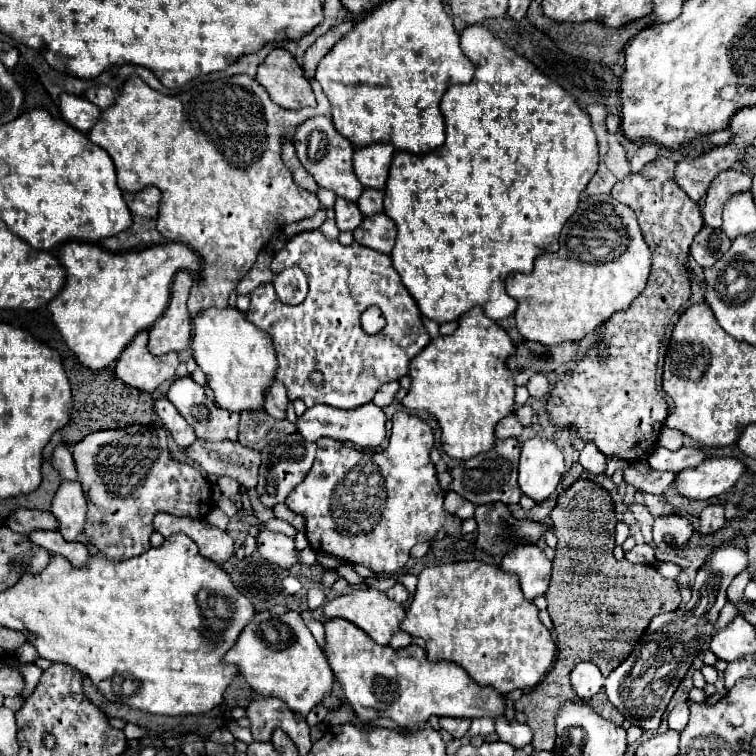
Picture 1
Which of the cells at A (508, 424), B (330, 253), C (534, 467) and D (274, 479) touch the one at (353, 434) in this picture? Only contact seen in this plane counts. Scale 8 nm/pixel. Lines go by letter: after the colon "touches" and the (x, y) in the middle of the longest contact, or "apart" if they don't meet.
A: apart
B: touches (339, 408)
C: apart
D: touches (304, 438)

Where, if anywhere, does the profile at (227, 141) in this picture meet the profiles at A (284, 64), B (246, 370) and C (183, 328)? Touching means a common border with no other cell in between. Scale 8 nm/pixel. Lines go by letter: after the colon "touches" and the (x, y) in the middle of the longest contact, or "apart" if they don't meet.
A: touches (286, 108)
B: touches (210, 308)
C: touches (187, 299)

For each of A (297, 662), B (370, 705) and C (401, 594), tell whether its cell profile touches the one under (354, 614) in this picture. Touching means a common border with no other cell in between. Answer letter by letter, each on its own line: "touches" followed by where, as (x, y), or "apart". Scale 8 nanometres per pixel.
A: apart
B: touches (360, 629)
C: touches (392, 599)

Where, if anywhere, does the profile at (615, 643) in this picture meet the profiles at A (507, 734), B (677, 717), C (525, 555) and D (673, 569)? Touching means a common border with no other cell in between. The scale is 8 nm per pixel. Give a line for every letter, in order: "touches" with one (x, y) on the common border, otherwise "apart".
A: touches (531, 730)
B: apart
C: touches (550, 579)
D: touches (663, 575)

